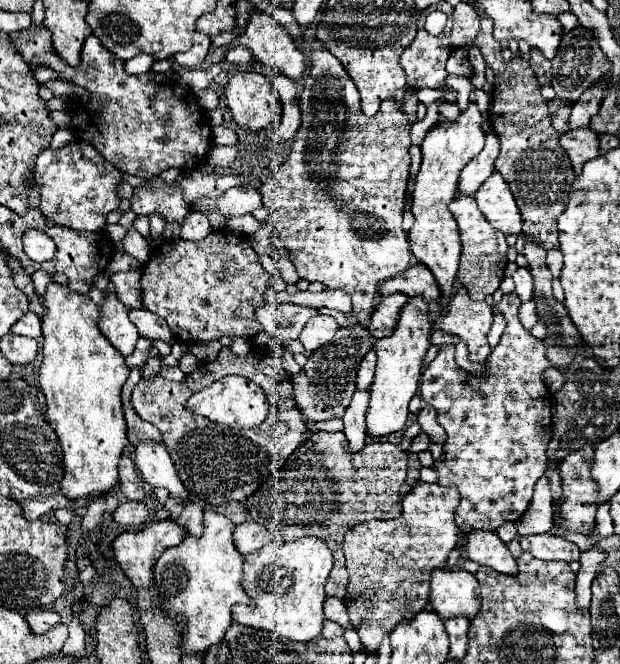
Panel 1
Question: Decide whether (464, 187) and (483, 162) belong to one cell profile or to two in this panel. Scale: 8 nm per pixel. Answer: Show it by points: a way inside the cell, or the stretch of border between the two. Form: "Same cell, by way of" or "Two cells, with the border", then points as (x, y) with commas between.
Same cell, by way of (471, 173)

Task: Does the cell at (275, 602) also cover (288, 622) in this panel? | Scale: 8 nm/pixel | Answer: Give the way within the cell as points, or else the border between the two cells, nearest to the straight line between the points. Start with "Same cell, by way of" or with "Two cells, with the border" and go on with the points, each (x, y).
Same cell, by way of (280, 612)

